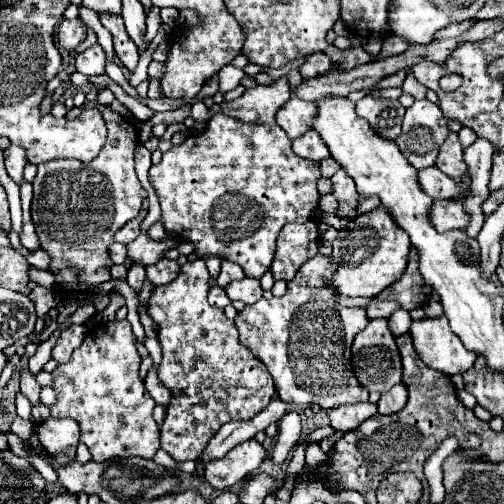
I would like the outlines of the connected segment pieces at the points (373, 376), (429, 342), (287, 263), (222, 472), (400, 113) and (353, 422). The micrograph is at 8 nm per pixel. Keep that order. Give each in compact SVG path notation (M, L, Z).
M386 318L370 320L368 326L354 338L352 366L360 384L370 392L388 392L392 390L392 386L402 382L402 360Z
M442 314L438 318L422 318L412 322L410 332L414 350L418 352L420 360L438 372L448 376L464 374L472 368L476 360L476 352L466 350L462 340L450 330L448 318Z
M306 220L302 224L286 224L276 240L276 256L272 262L274 280L290 282L300 266L318 254L318 224Z
M248 440L240 448L228 452L222 460L208 462L204 468L204 480L216 490L228 490L248 474L252 474L266 460L266 450L258 440Z
M362 98L356 104L356 114L366 118L370 126L388 140L396 140L400 134L402 118L404 118L404 106L398 100L384 100L384 98Z
M364 402L364 404L350 404L350 406L332 408L332 410L328 410L328 418L330 418L330 426L334 430L350 432L350 430L356 430L364 420L368 420L376 412L378 412L376 404Z

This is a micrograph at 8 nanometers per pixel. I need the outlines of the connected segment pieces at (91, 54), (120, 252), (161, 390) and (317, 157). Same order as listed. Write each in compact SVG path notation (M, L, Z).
M98 44L76 56L76 70L86 76L104 74L104 66L106 66L106 54Z
M112 242L112 244L110 244L110 258L112 258L114 264L124 264L124 262L128 260L128 256L126 256L126 246L122 246L122 244L118 244L118 242Z
M152 366L150 370L148 370L148 376L146 376L146 390L150 392L150 396L158 402L158 404L162 404L162 406L168 406L170 404L170 390L158 380L158 376L156 376L156 370L158 370L158 366Z
M308 130L304 136L292 140L292 150L296 156L302 156L302 158L314 160L314 162L330 158L328 148L324 146L324 142L320 140L320 136L314 130Z

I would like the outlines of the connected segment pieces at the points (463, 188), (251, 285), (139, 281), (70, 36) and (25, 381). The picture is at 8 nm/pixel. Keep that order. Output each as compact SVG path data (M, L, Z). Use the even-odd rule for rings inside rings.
M436 166L420 170L418 172L418 184L432 198L468 196L468 186L464 182L462 184L454 184L454 180L448 178L448 176L444 176L444 172L440 172Z
M242 278L242 280L236 280L232 284L226 286L226 294L228 298L234 302L234 300L242 300L244 304L254 304L262 298L262 288L260 288L260 282L258 280L252 280L252 278Z
M132 262L132 264L130 264L130 270L128 270L126 282L128 282L136 292L140 292L144 280L146 280L146 266L140 264L140 262Z
M62 20L58 28L58 44L74 50L86 38L86 26L82 20Z
M30 370L20 372L20 392L32 402L38 404L40 402L40 384L36 382L36 376Z

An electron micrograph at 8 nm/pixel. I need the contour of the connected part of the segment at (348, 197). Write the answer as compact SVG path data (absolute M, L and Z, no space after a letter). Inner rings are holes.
M338 170L332 176L332 184L334 184L334 196L340 202L338 216L346 216L346 214L354 212L356 204L358 204L358 192L356 192L354 180L344 170Z

